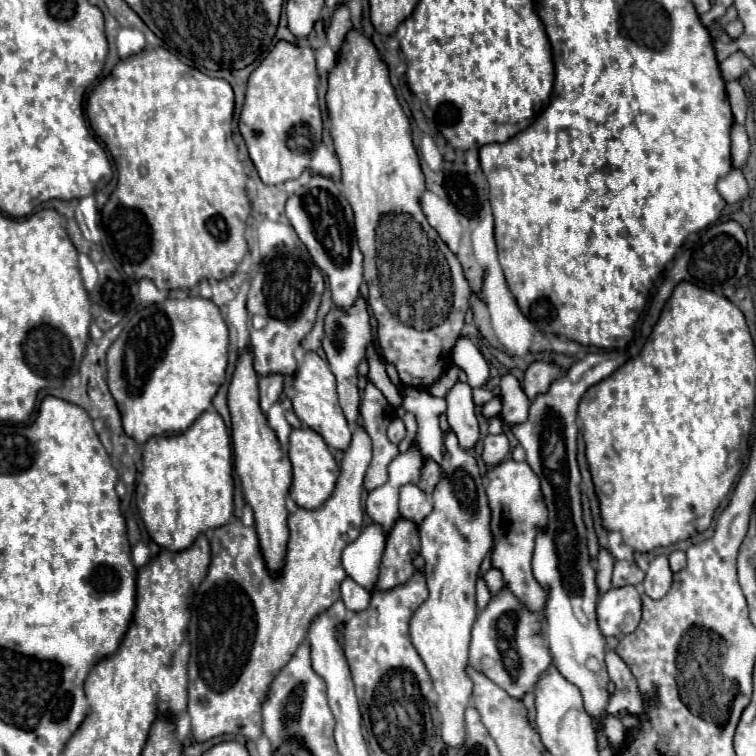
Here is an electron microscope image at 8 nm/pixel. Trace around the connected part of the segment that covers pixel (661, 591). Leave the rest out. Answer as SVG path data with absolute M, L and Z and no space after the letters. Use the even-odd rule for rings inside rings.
M657 555L651 563L649 569L645 573L643 579L643 591L651 597L651 599L663 599L671 587L671 577L673 571L669 567L667 555Z

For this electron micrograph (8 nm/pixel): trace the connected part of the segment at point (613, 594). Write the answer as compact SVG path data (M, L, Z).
M635 585L609 589L597 603L597 621L605 637L633 633L641 619L641 595Z

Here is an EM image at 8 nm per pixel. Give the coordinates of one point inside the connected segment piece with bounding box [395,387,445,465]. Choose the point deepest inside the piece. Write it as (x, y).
(426, 409)

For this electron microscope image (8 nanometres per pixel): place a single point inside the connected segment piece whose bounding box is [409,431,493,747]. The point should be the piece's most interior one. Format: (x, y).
(455, 536)

